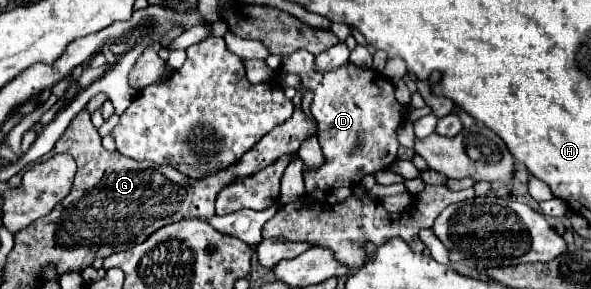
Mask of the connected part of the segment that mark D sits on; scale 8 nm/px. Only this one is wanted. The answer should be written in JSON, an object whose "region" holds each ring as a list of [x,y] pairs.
{"region":[[[296,50],[282,58],[282,74],[300,76],[300,92],[314,92],[310,110],[318,122],[318,140],[326,162],[318,168],[306,168],[303,173],[306,195],[314,190],[330,192],[342,186],[356,186],[366,174],[388,168],[396,160],[398,138],[396,130],[406,116],[406,106],[394,96],[394,86],[388,78],[372,68],[358,68],[348,62],[330,74],[314,72],[314,54]]]}

